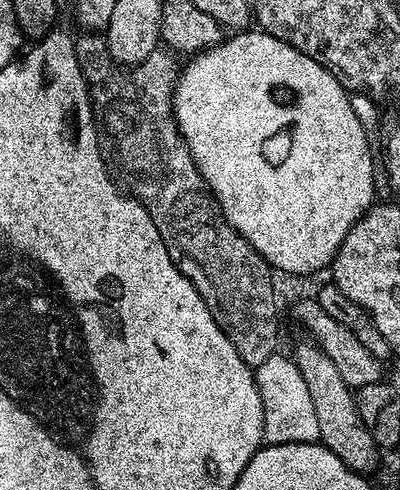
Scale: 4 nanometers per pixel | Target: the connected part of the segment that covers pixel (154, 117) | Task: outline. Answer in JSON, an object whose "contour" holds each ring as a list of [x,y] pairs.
{"contour":[[[99,34],[80,35],[76,39],[75,49],[91,93],[95,127],[99,129],[99,146],[108,165],[121,181],[122,187],[139,200],[145,210],[149,210],[149,218],[153,218],[153,226],[157,226],[157,234],[161,234],[161,242],[165,242],[169,258],[173,258],[177,270],[181,270],[181,274],[193,282],[197,294],[201,294],[205,306],[209,306],[209,314],[213,314],[217,326],[221,326],[229,342],[237,346],[237,354],[241,354],[241,358],[245,358],[253,370],[259,368],[265,358],[280,351],[279,312],[275,309],[275,280],[271,277],[273,269],[224,218],[211,189],[189,154],[189,146],[175,121],[173,97],[180,73],[177,64],[175,68],[176,57],[170,51],[157,50],[140,64],[120,66],[112,61],[107,52],[107,41]]]}

